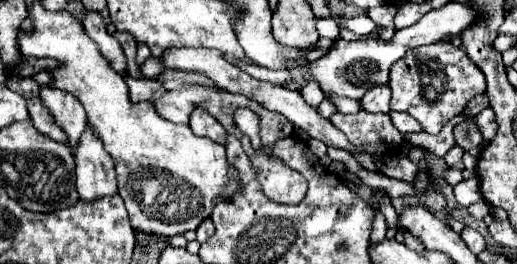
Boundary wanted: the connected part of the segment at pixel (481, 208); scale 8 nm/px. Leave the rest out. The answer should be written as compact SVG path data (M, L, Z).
M479 200L479 202L473 202L467 210L469 210L469 214L471 214L473 218L481 220L481 218L485 218L485 216L489 214L489 204L487 204L485 200Z

